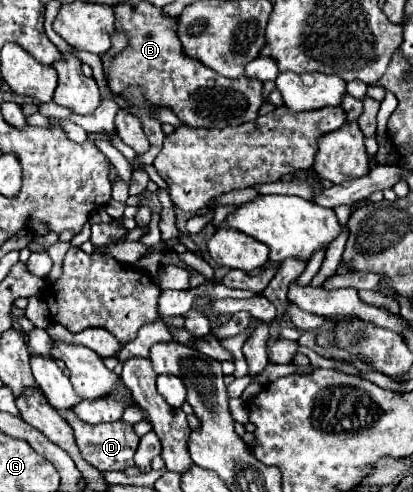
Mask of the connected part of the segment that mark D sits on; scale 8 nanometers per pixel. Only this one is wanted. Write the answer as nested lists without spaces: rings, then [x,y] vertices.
[[[60,412],[60,414],[74,428],[78,448],[82,450],[82,456],[94,468],[100,468],[100,470],[126,470],[128,466],[134,466],[134,452],[138,448],[140,438],[134,434],[130,424],[124,424],[122,420],[118,420],[118,422],[110,422],[110,424],[92,426],[92,424],[82,424],[80,420],[74,420],[74,416],[70,416],[70,412]]]

